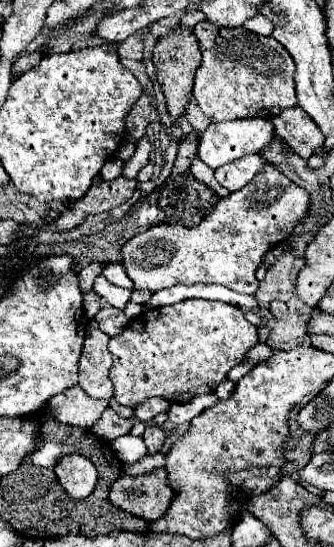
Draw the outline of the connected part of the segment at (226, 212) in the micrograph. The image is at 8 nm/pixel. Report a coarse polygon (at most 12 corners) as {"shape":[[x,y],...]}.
{"shape":[[266,160],[198,226],[122,246],[134,290],[258,288],[256,266],[308,212]]}

